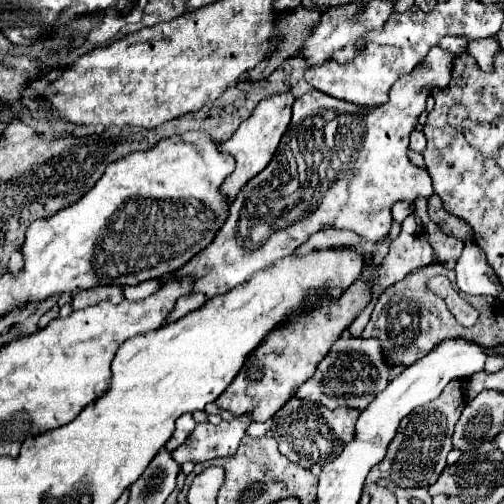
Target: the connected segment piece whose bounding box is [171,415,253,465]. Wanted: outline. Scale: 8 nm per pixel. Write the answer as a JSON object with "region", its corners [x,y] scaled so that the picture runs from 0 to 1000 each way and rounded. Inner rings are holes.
{"region":[[[478,823],[462,831],[442,831],[435,843],[423,843],[415,835],[395,839],[371,867],[371,875],[339,903],[355,923],[363,923],[367,915],[399,919],[427,907],[458,907],[470,895],[498,835],[502,831],[494,823]]]}

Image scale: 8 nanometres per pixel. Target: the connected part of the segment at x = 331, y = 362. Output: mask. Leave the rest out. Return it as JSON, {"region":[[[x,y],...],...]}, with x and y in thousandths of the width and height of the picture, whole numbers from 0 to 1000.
{"region":[[[681,665],[665,677],[665,685],[657,688],[657,696],[645,704],[645,712],[633,720],[625,744],[605,756],[589,776],[585,776],[585,788],[589,792],[605,792],[605,796],[629,796],[629,800],[641,800],[645,808],[653,812],[669,812],[669,808],[704,808],[704,812],[724,812],[740,788],[744,788],[744,776],[728,780],[728,784],[649,784],[645,780],[645,768],[653,764],[653,752],[661,756],[712,756],[712,768],[724,768],[724,748],[732,756],[744,756],[744,768],[764,768],[772,760],[772,728],[768,720],[760,716],[760,704],[756,704],[756,688],[752,688],[752,677],[748,673],[716,673],[716,669],[692,669],[692,665]]]}

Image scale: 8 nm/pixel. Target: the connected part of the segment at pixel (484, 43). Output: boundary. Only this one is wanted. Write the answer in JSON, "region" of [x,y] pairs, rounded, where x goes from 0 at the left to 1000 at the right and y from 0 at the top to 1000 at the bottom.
{"region":[[[950,77],[950,81],[935,81],[927,105],[942,113],[942,121],[950,125],[950,133],[958,141],[974,141],[978,133],[978,109],[990,101],[990,89],[982,77]]]}

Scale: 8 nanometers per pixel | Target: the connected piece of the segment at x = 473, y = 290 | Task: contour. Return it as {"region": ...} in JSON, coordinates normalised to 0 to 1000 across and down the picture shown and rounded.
{"region":[[[927,478],[919,506],[903,526],[907,542],[907,569],[931,585],[974,585],[986,589],[994,581],[994,565],[986,546],[966,522],[962,502],[938,482]]]}

